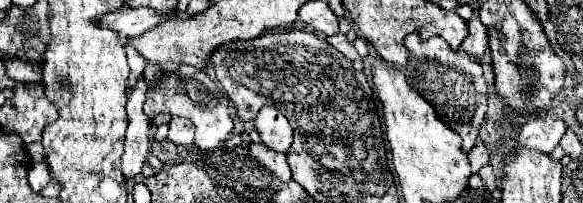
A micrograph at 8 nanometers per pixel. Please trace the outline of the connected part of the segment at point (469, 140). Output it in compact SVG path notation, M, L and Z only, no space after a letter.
M412 32L404 40L406 50L410 52L410 64L404 66L404 74L434 104L434 110L438 112L440 120L446 120L444 124L450 124L460 138L462 138L462 150L468 152L478 138L480 124L484 122L486 114L486 102L488 102L488 82L484 78L482 62L466 54L464 50L452 52L452 48L446 44L446 40L432 36L430 40L418 38L418 32Z

